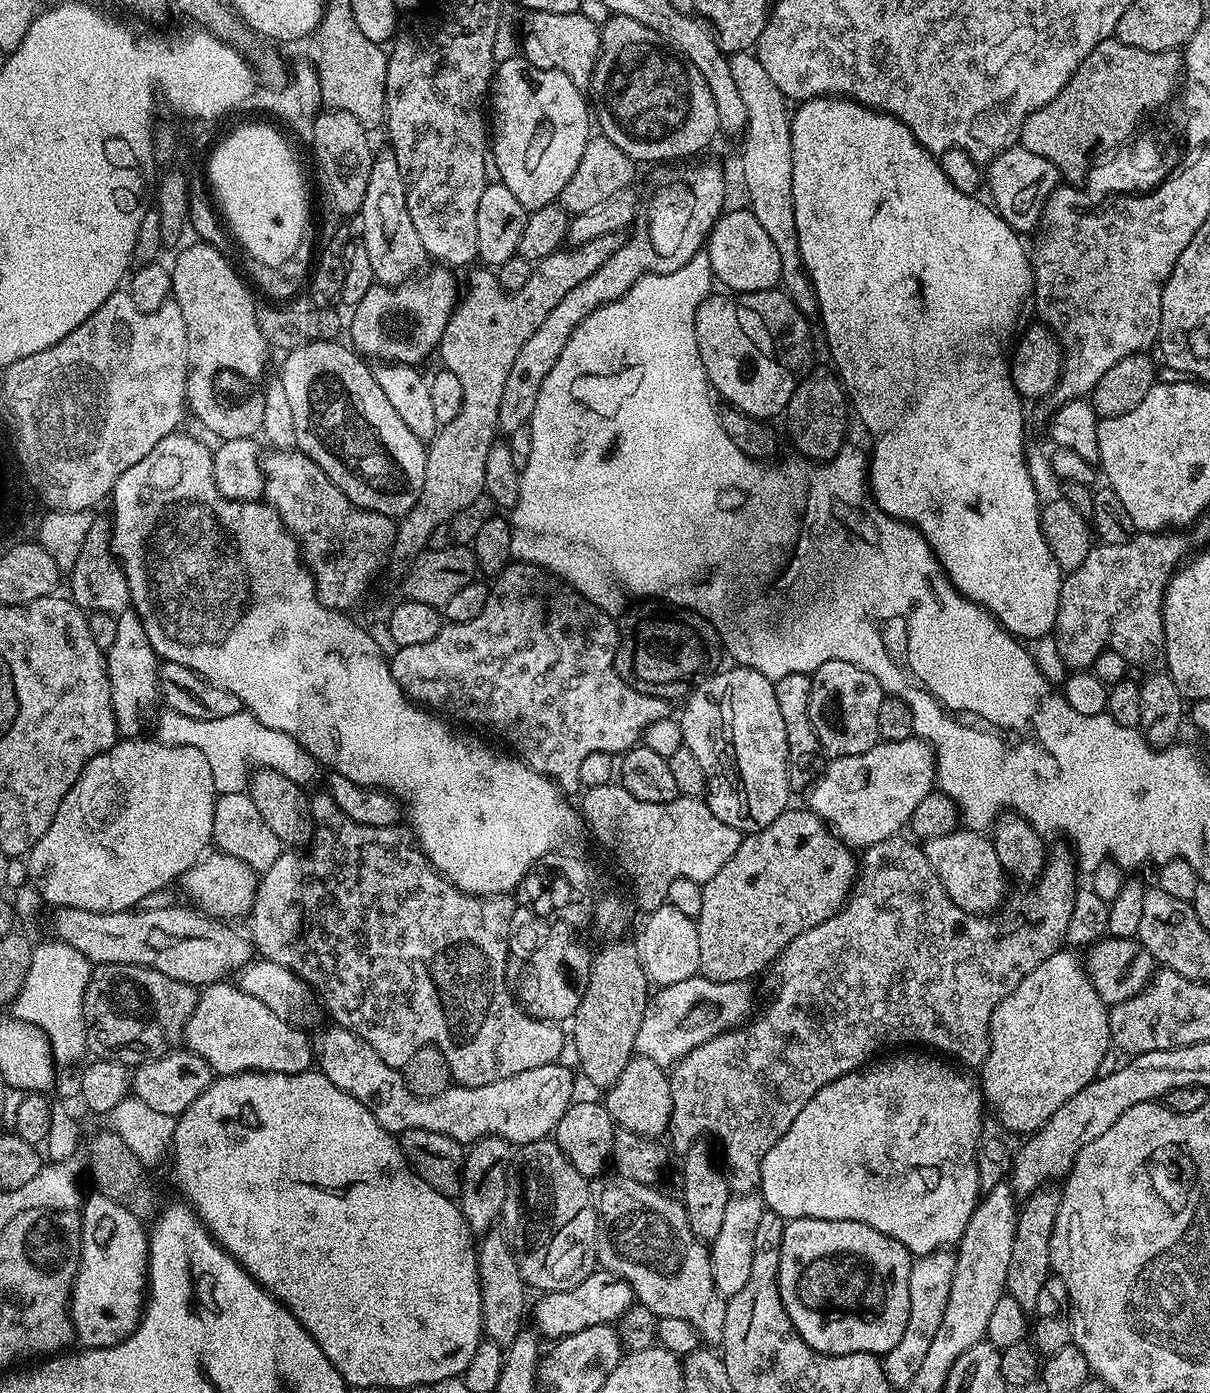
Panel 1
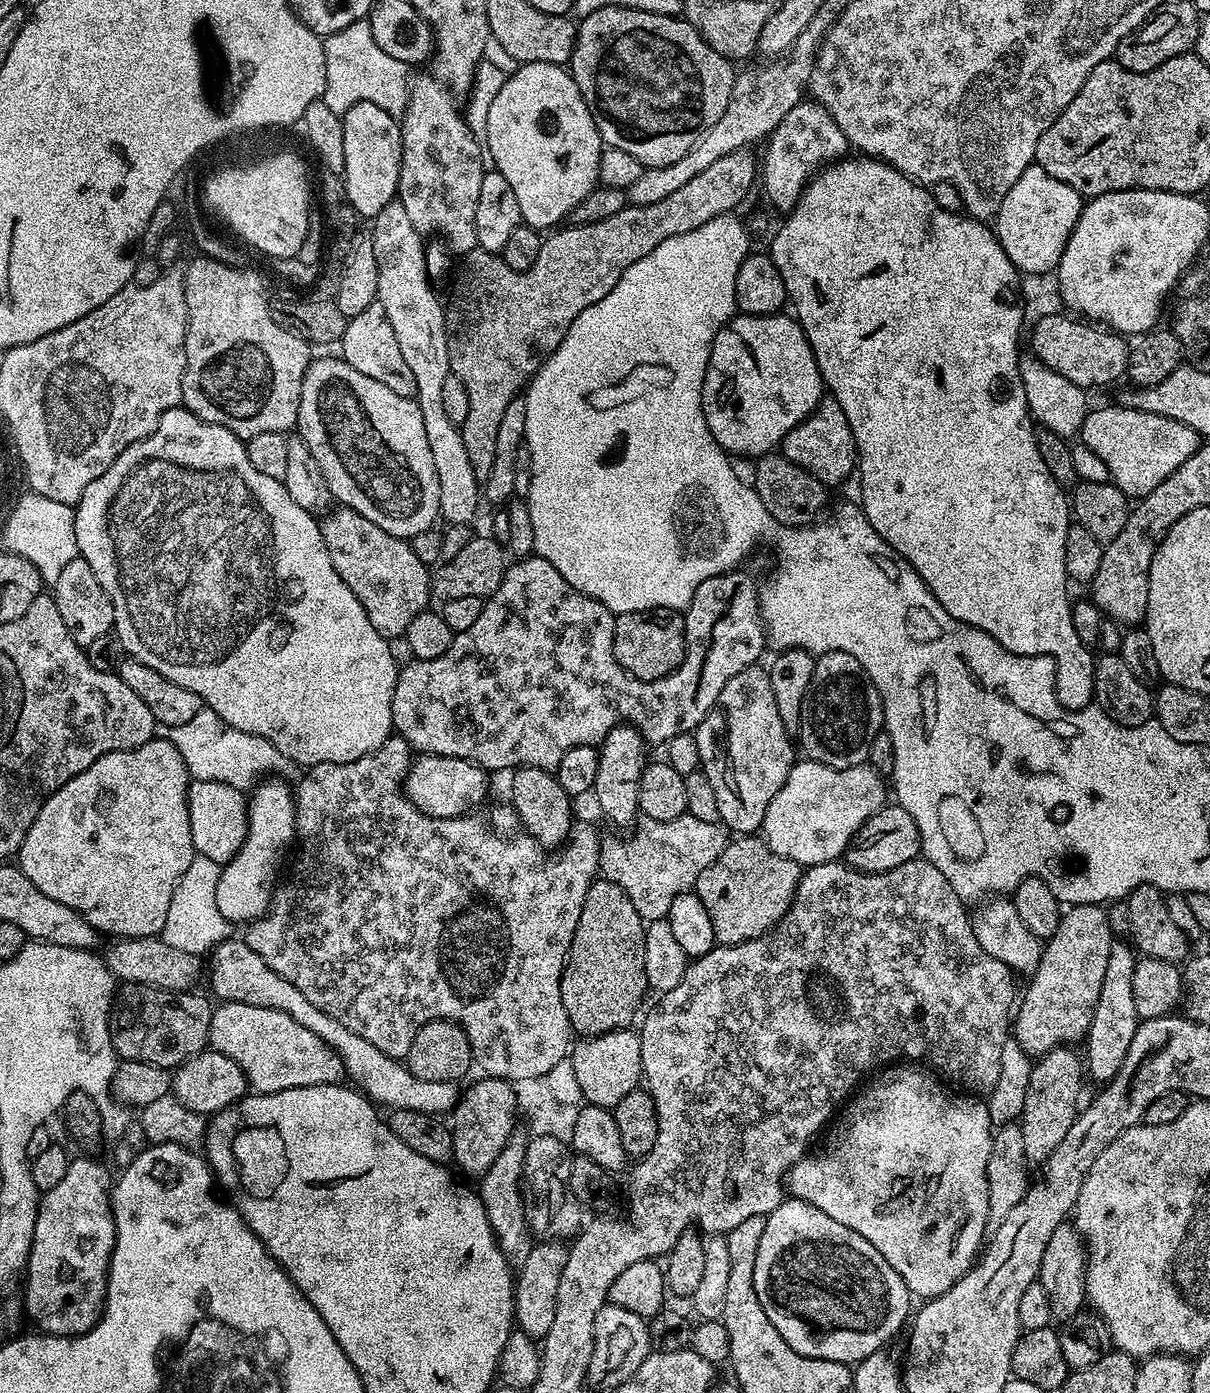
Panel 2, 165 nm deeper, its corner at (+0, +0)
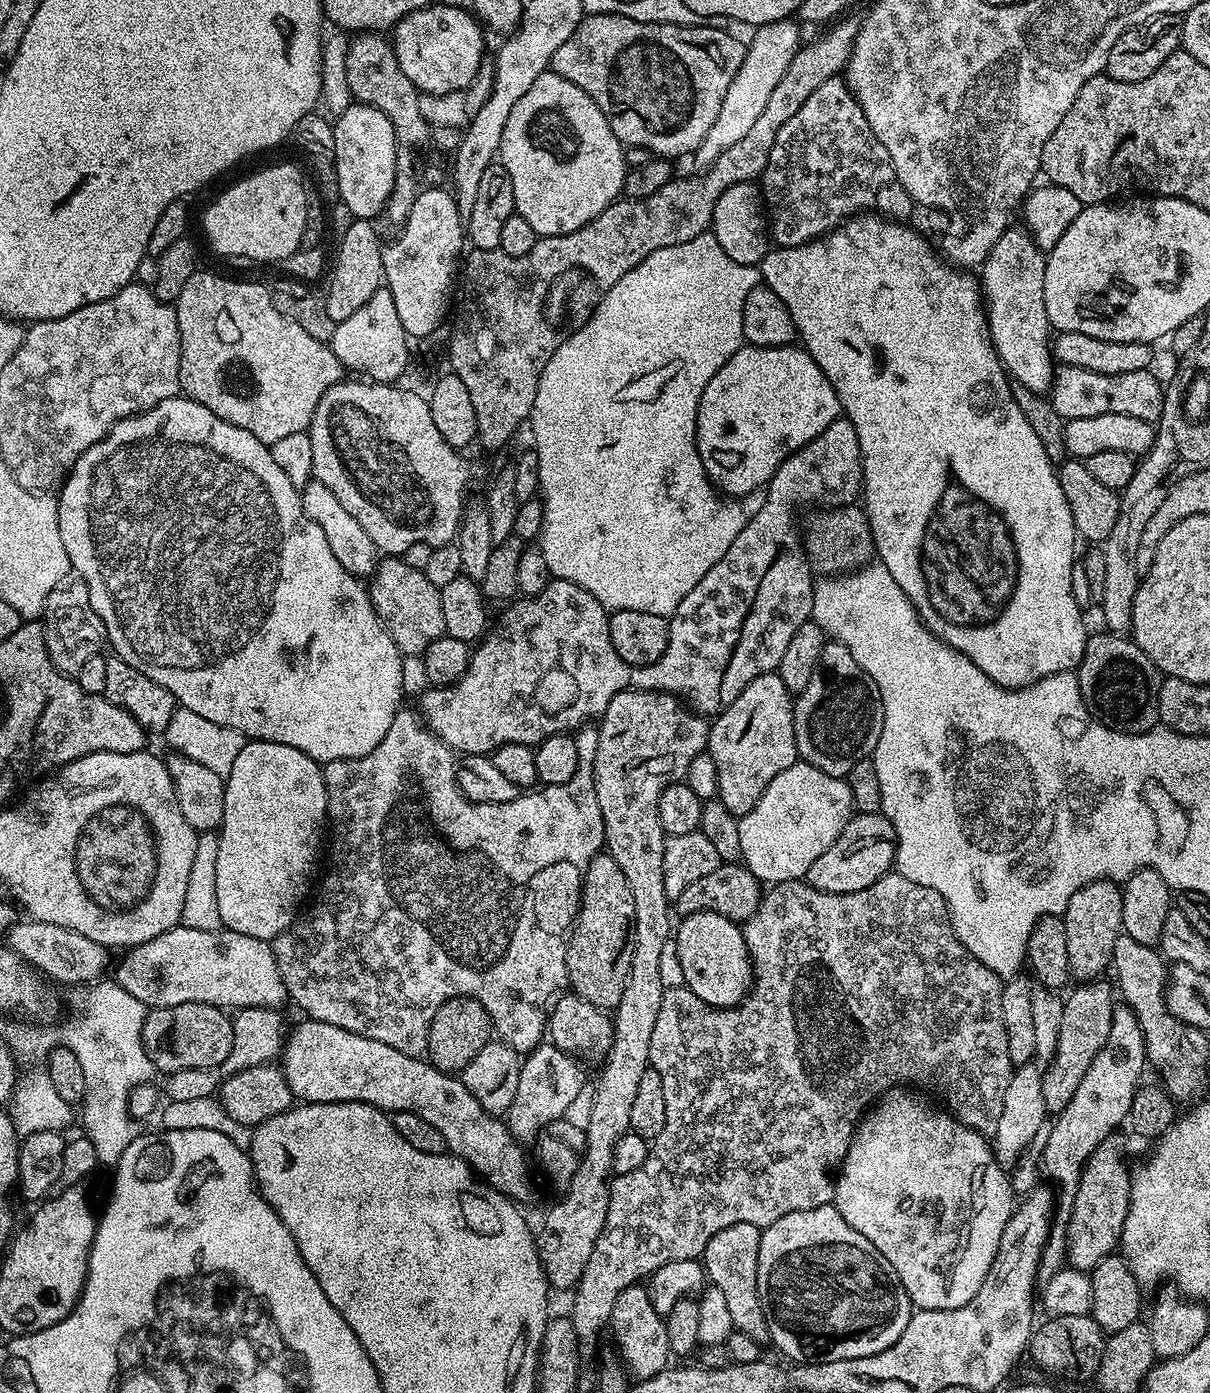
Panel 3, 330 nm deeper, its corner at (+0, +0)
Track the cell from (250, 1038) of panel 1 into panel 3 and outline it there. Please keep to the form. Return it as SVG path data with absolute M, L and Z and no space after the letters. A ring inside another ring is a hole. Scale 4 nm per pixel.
M307 1018L301 1021L293 1032L291 1029L287 1033L282 1053L284 1077L297 1101L306 1104L358 1102L379 1108L385 1114L393 1112L418 1114L418 1118L426 1118L430 1126L434 1126L442 1133L451 1155L466 1161L473 1172L483 1177L493 1188L497 1188L503 1196L513 1202L531 1198L532 1172L528 1169L528 1156L524 1153L525 1145L515 1140L512 1131L501 1117L492 1115L480 1105L470 1094L470 1090L466 1090L459 1075L438 1070L431 1062L420 1056L402 1054L402 1050L394 1050L394 1046L386 1046L386 1042L374 1042L374 1038L362 1038L362 1034L350 1034L350 1030L330 1026L330 1022L318 1022Z

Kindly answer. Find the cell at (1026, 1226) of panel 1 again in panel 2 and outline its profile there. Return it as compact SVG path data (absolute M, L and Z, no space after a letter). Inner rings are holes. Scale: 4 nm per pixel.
M1072 1046L1051 1048L1032 1065L1024 1111L1021 1112L1018 1121L1023 1141L1026 1142L1026 1158L1029 1165L1043 1166L1054 1154L1054 1150L1058 1150L1058 1142L1066 1138L1070 1126L1074 1126L1077 1111L1082 1104L1082 1099L1080 1100L1082 1056L1076 1051L1077 1049Z

